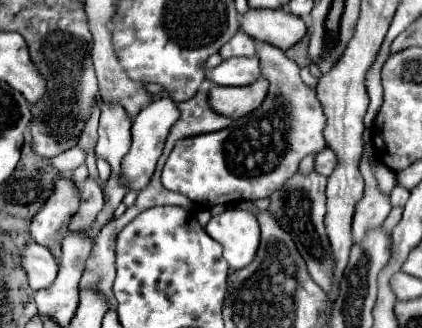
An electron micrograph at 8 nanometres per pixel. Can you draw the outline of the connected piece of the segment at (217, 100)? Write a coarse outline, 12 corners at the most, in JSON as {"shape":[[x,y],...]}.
{"shape":[[264,77],[244,87],[216,85],[210,107],[240,119],[262,105]]}

